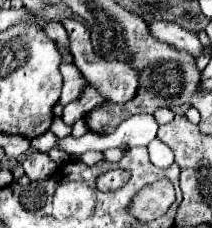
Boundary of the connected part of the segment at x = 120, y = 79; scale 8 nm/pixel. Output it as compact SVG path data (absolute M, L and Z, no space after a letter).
M63 18L61 22L63 22L63 26L65 26L67 34L69 34L69 40L71 40L69 48L71 48L71 54L73 54L73 58L75 58L75 64L77 64L77 68L81 70L81 74L87 78L87 82L89 82L103 98L107 98L107 100L113 100L113 102L131 100L131 98L133 98L133 92L137 90L139 74L137 74L133 68L129 68L127 64L99 60L97 54L95 54L93 48L91 48L89 30L87 30L81 22L77 22L77 20L73 20L73 18Z

